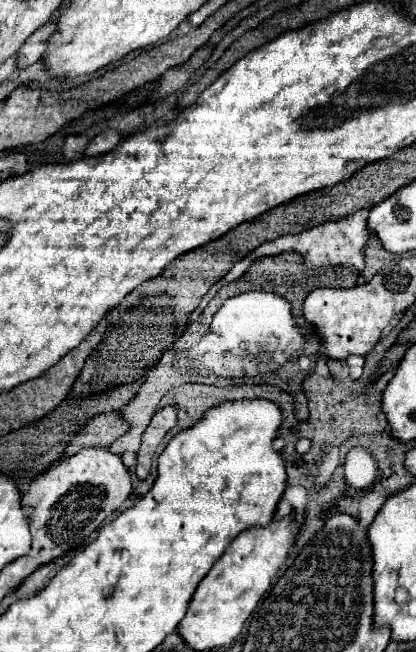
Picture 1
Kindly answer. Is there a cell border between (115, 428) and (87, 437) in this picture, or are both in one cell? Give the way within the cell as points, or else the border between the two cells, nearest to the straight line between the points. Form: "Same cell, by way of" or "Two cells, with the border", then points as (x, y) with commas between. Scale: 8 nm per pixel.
Same cell, by way of (112, 431)

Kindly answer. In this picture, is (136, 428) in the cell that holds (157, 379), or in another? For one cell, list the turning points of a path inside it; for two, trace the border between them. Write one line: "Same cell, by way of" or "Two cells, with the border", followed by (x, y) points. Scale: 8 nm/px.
Same cell, by way of (141, 403)

